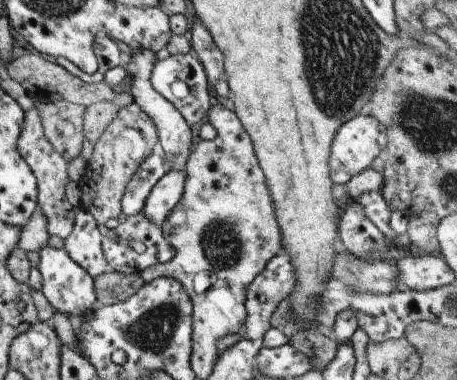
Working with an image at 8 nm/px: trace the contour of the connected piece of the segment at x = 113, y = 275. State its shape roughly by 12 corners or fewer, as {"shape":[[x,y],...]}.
{"shape":[[108,270],[94,279],[97,304],[125,301],[144,283],[140,274]]}

